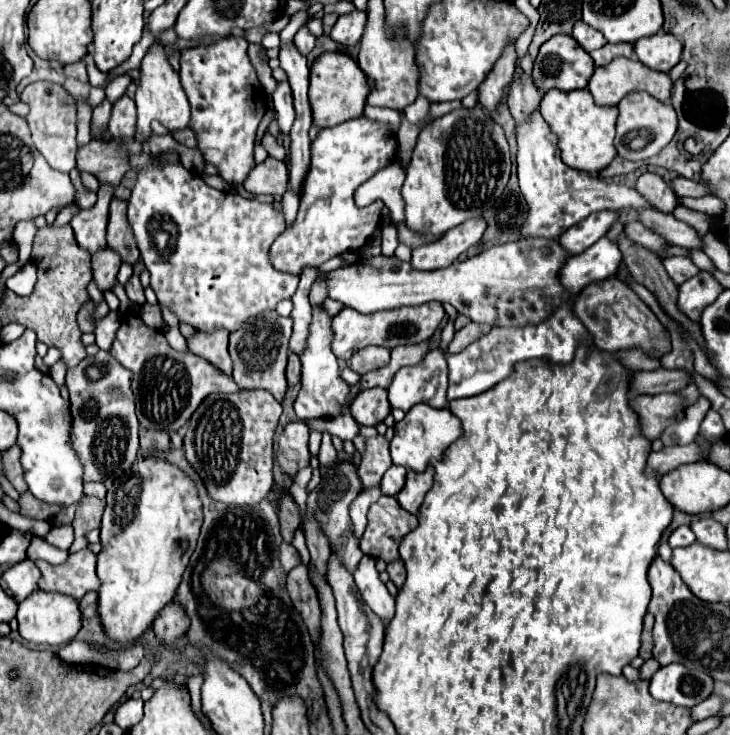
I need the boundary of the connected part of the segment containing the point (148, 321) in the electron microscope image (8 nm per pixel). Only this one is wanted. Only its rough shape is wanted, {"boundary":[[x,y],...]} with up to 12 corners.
{"boundary":[[145,303],[140,317],[151,328],[163,330],[165,322],[158,304]]}

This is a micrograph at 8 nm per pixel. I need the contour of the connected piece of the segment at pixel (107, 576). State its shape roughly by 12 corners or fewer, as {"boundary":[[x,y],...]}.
{"boundary":[[142,459],[106,493],[98,617],[136,641],[202,525],[190,477]]}

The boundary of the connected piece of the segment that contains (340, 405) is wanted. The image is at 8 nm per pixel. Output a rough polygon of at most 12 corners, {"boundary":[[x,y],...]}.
{"boundary":[[312,309],[298,419],[336,419],[352,403],[328,343],[330,317]]}

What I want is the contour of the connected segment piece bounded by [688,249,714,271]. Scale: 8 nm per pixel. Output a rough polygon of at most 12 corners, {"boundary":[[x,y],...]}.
{"boundary":[[688,249],[690,259],[702,269],[714,269],[702,249]]}

